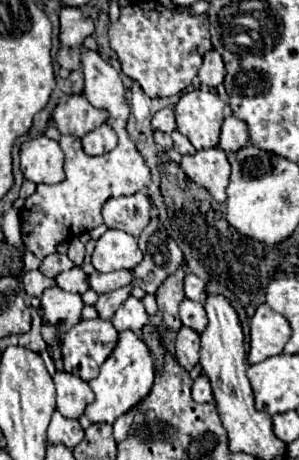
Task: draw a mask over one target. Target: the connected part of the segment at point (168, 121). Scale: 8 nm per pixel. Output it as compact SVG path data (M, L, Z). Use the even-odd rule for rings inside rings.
M160 109L160 111L152 117L152 129L154 129L154 131L162 131L162 133L172 133L172 131L176 129L174 111L172 111L172 109Z

